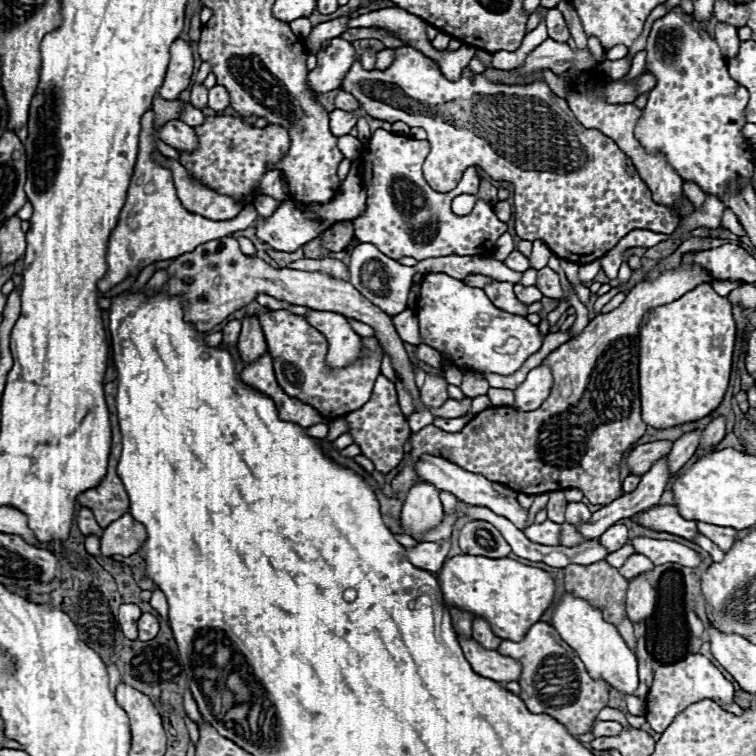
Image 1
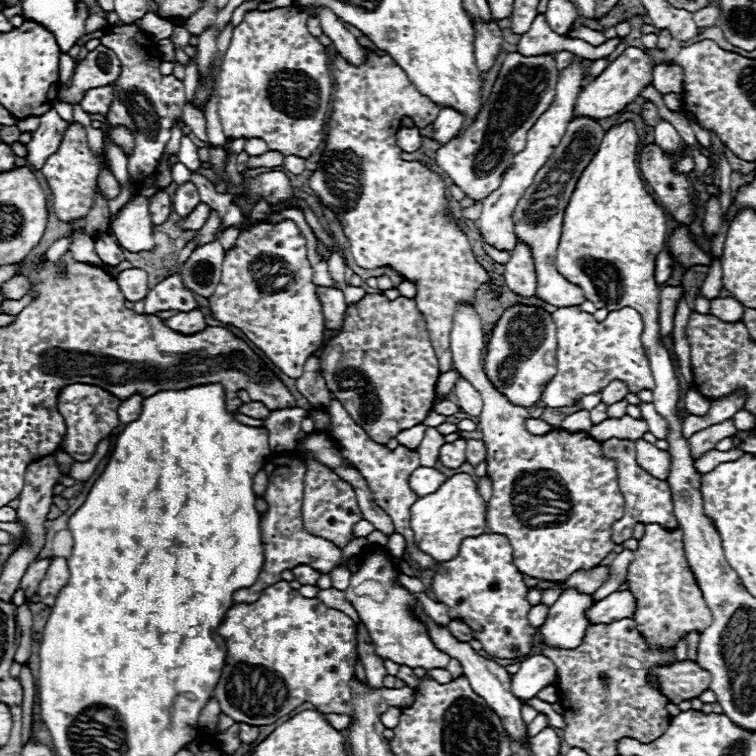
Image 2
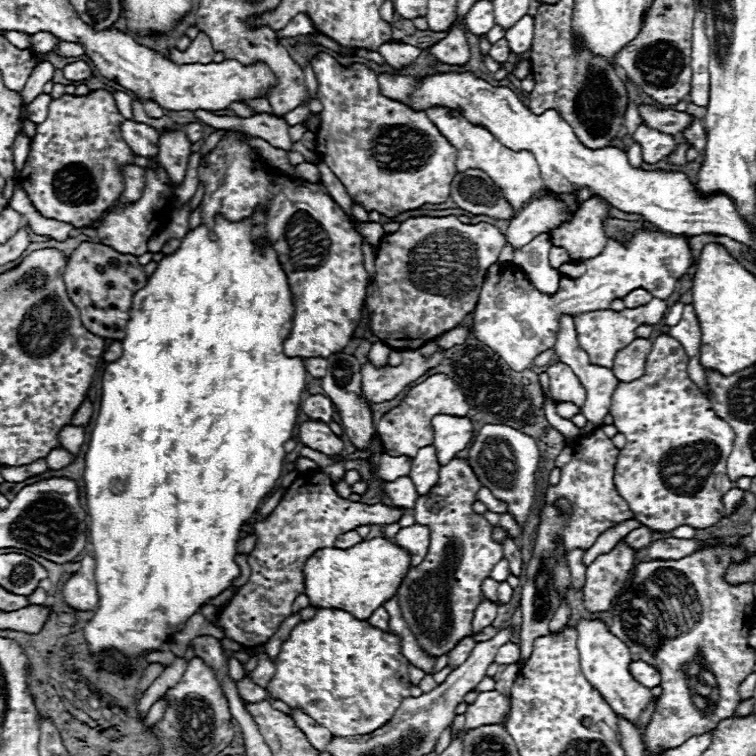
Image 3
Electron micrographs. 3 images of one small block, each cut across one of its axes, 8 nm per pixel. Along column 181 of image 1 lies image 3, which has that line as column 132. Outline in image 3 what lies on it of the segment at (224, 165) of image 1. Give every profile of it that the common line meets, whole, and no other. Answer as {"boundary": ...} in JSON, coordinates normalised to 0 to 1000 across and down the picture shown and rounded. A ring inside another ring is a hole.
{"boundary":[[[127,119],[116,127],[85,124],[69,132],[63,153],[50,164],[37,212],[26,225],[26,246],[58,288],[71,288],[98,302],[116,302],[164,254],[159,220],[177,214],[177,201],[161,185],[161,151],[146,122]]]}

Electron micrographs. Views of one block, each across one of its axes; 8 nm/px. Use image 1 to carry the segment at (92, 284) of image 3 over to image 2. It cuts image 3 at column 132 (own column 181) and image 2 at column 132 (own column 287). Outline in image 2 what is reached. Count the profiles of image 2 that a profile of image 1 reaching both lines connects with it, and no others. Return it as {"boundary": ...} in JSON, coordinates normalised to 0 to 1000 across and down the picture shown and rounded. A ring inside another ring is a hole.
{"boundary":[[[183,354],[161,357],[153,365],[153,373],[156,373],[156,381],[164,389],[164,394],[172,399],[183,399],[196,389],[196,368],[193,368],[190,357],[183,357]]]}

